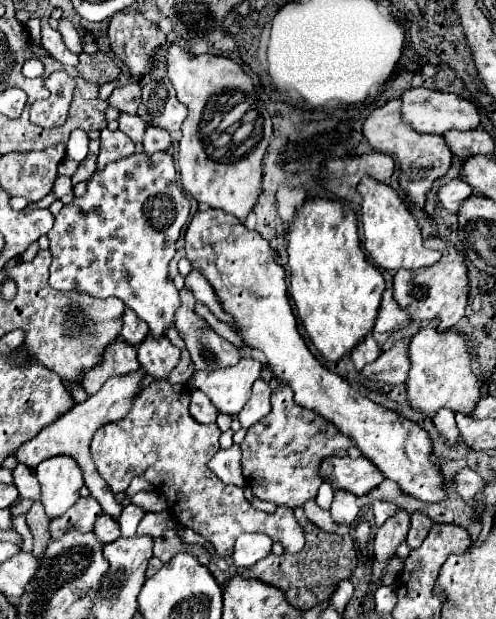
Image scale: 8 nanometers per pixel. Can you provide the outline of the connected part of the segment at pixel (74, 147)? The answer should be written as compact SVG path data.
M81 129L73 131L69 141L67 141L67 157L73 161L83 161L87 157L87 147L89 147L89 135Z

